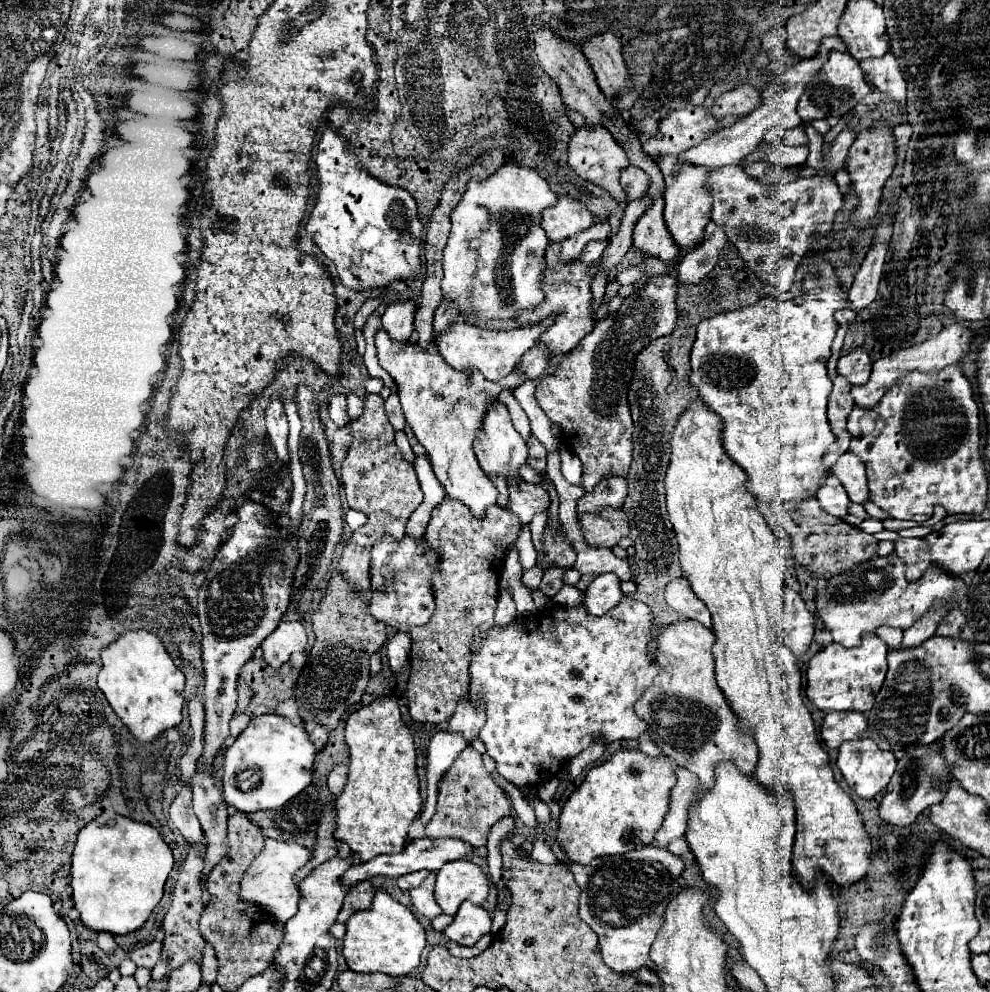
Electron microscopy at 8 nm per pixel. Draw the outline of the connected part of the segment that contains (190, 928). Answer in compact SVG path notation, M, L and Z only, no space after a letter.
M187 847L187 859L185 865L179 873L175 891L173 891L173 903L169 907L169 911L163 917L163 931L165 931L165 939L163 939L163 951L161 951L161 959L167 963L167 969L179 969L183 963L193 961L201 965L201 957L203 957L203 949L205 949L205 939L199 933L199 915L203 911L203 903L201 903L201 887L199 887L199 877L203 871L203 859L199 859L199 855L195 855L195 847Z

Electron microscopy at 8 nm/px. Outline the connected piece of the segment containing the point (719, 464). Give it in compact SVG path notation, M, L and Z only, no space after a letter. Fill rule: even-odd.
M697 397L675 423L671 439L671 461L665 475L667 513L677 535L681 569L695 595L707 605L713 615L713 633L717 635L717 641L713 645L717 683L723 689L733 711L737 711L741 727L753 733L759 747L759 763L753 777L757 781L763 781L763 785L773 787L777 793L785 789L793 791L797 811L797 833L793 845L795 875L799 877L803 887L811 887L815 881L815 871L821 869L837 885L849 887L869 873L871 841L863 829L863 819L857 813L855 803L837 785L829 765L829 755L821 747L811 713L803 705L802 674L798 665L800 657L795 657L783 643L781 629L781 619L787 613L785 598L783 601L787 572L785 549L779 547L745 483L745 469L739 467L723 447L723 419L715 411L711 411L711 407L707 407L701 397Z

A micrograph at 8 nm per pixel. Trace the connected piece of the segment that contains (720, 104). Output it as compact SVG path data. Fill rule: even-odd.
M745 83L741 87L735 87L723 93L713 105L713 115L715 117L725 117L725 115L743 117L745 113L751 113L755 105L759 105L759 97L761 93L753 85Z

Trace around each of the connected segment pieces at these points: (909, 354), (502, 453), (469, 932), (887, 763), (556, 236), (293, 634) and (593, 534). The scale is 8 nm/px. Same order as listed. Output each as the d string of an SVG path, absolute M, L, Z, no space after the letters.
M947 325L937 337L933 337L929 341L923 341L919 345L913 345L913 347L901 349L897 353L891 353L889 357L877 359L873 363L873 373L871 373L869 381L863 383L863 385L853 385L851 387L851 395L855 399L855 405L863 407L863 409L871 409L885 395L887 387L891 387L891 383L897 383L897 379L903 377L911 369L931 371L931 369L943 369L945 365L951 365L951 363L959 363L961 357L965 355L965 351L967 351L967 347L969 347L971 335L973 333L969 329L965 329L965 327L961 327L961 325Z
M495 401L485 419L483 419L483 431L479 433L479 447L475 447L477 455L479 455L479 463L483 467L483 471L489 477L513 477L519 479L519 469L525 465L527 461L527 445L523 441L523 437L513 429L509 411Z
M463 901L453 917L453 923L443 935L459 945L475 945L483 935L491 931L491 915L471 901Z
M855 739L839 747L837 767L847 785L863 799L873 799L887 787L895 765L895 755L879 749L873 739Z
M559 197L557 205L543 211L541 225L547 231L551 243L561 243L579 231L589 229L593 225L593 215L585 205L579 205L569 197Z
M299 621L281 623L261 645L263 659L269 667L279 669L295 651L307 649L307 633Z
M607 511L607 515L581 515L579 517L583 537L591 547L615 547L621 537L627 535L629 525L625 513Z

